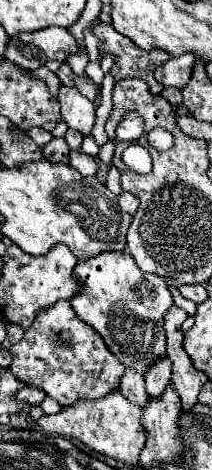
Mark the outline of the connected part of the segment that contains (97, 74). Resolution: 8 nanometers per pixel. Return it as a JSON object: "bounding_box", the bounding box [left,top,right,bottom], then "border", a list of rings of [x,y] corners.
{"bounding_box":[85,49,105,92],"border":[[[99,49],[99,61],[97,63],[89,62],[85,72],[90,77],[90,79],[97,84],[98,91],[101,92],[102,82],[104,79],[104,73],[100,68],[100,61],[105,56],[105,53]]]}

